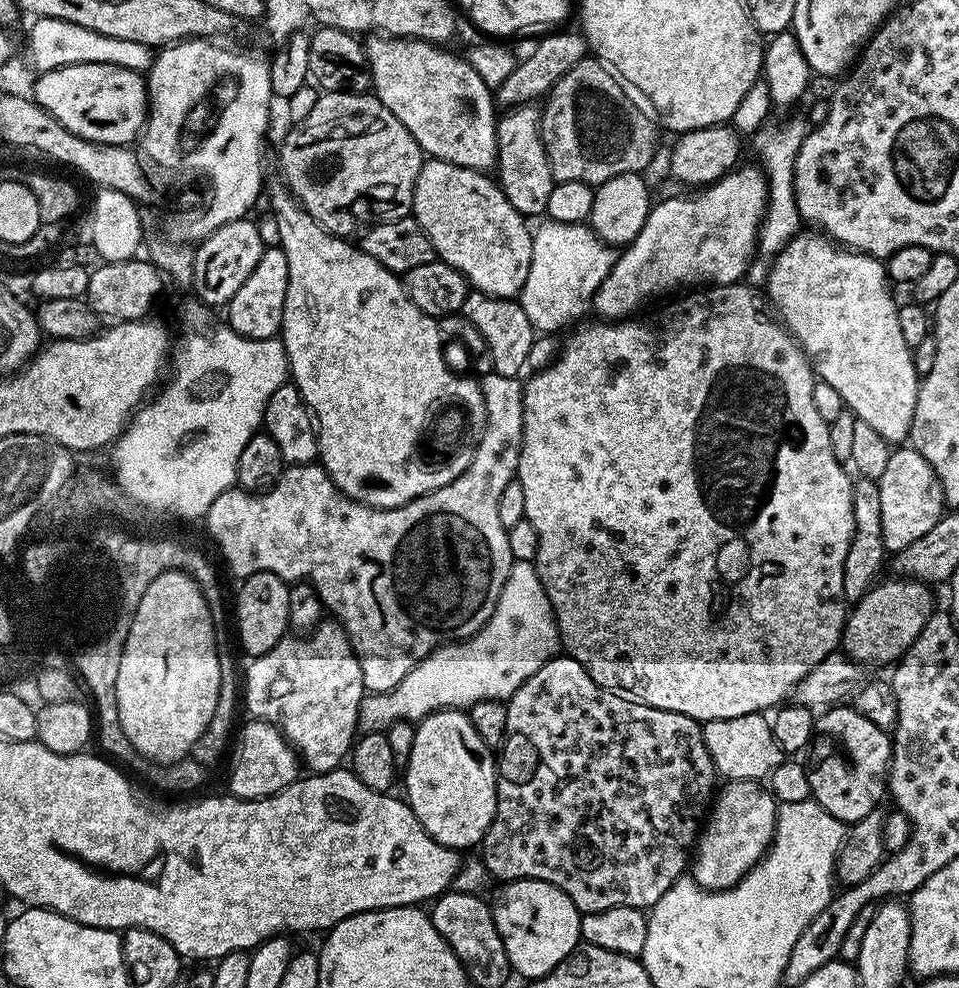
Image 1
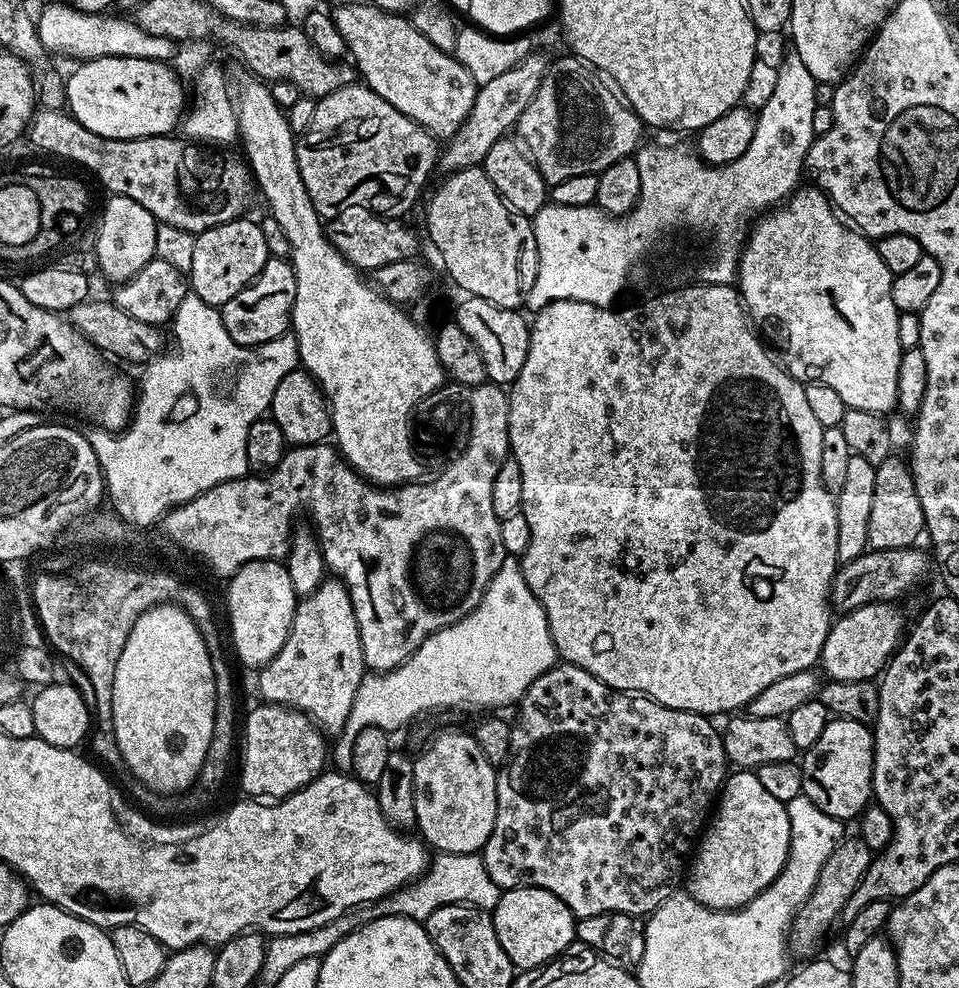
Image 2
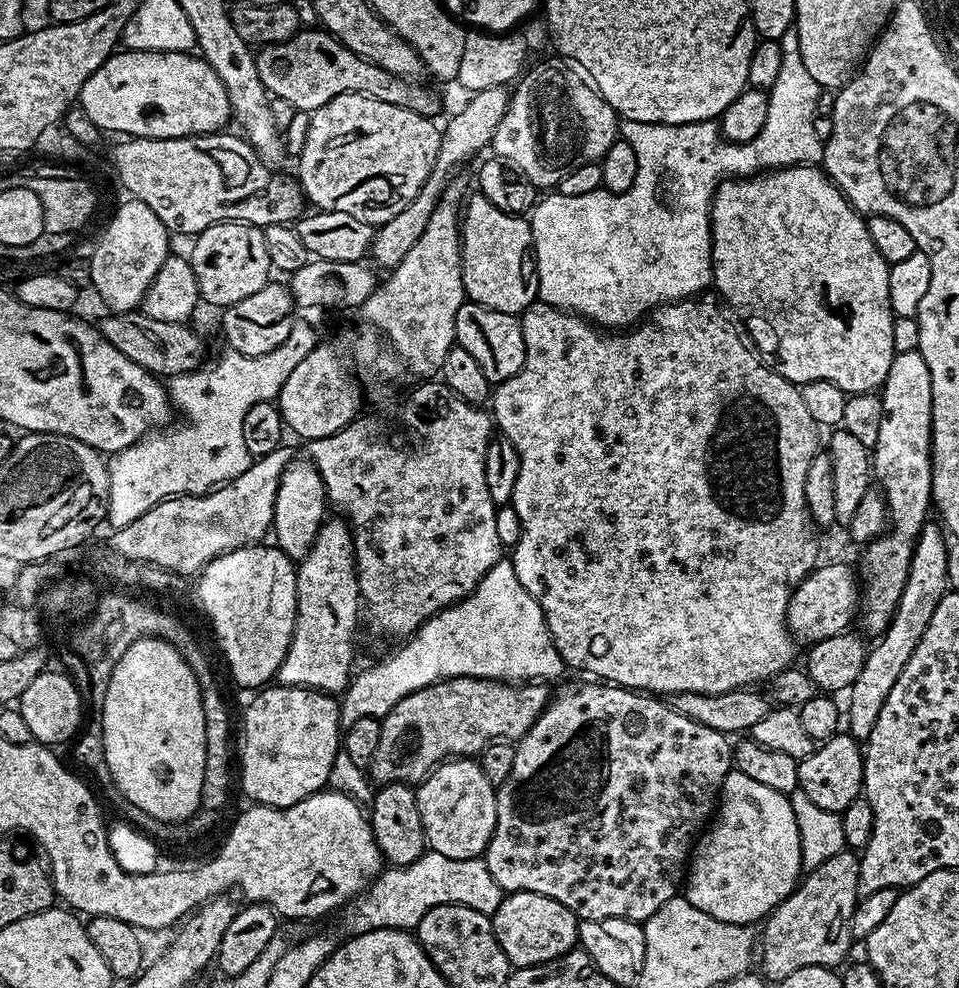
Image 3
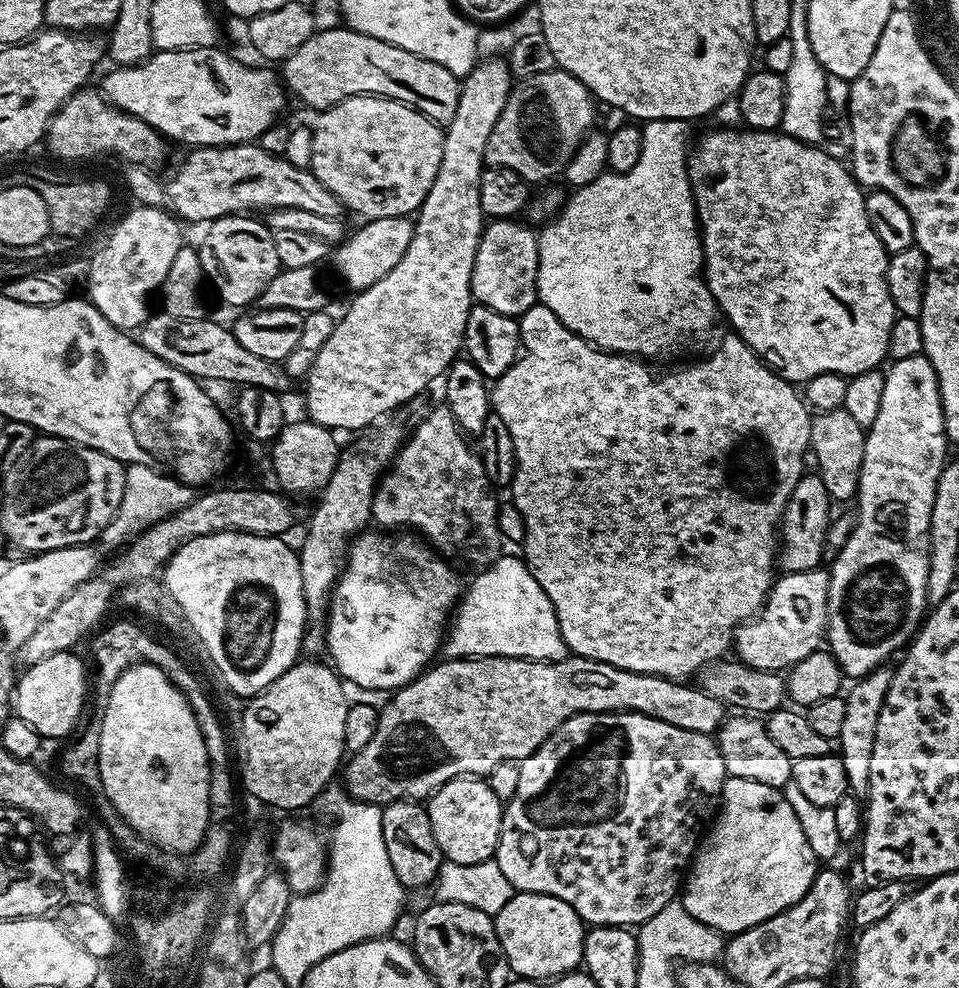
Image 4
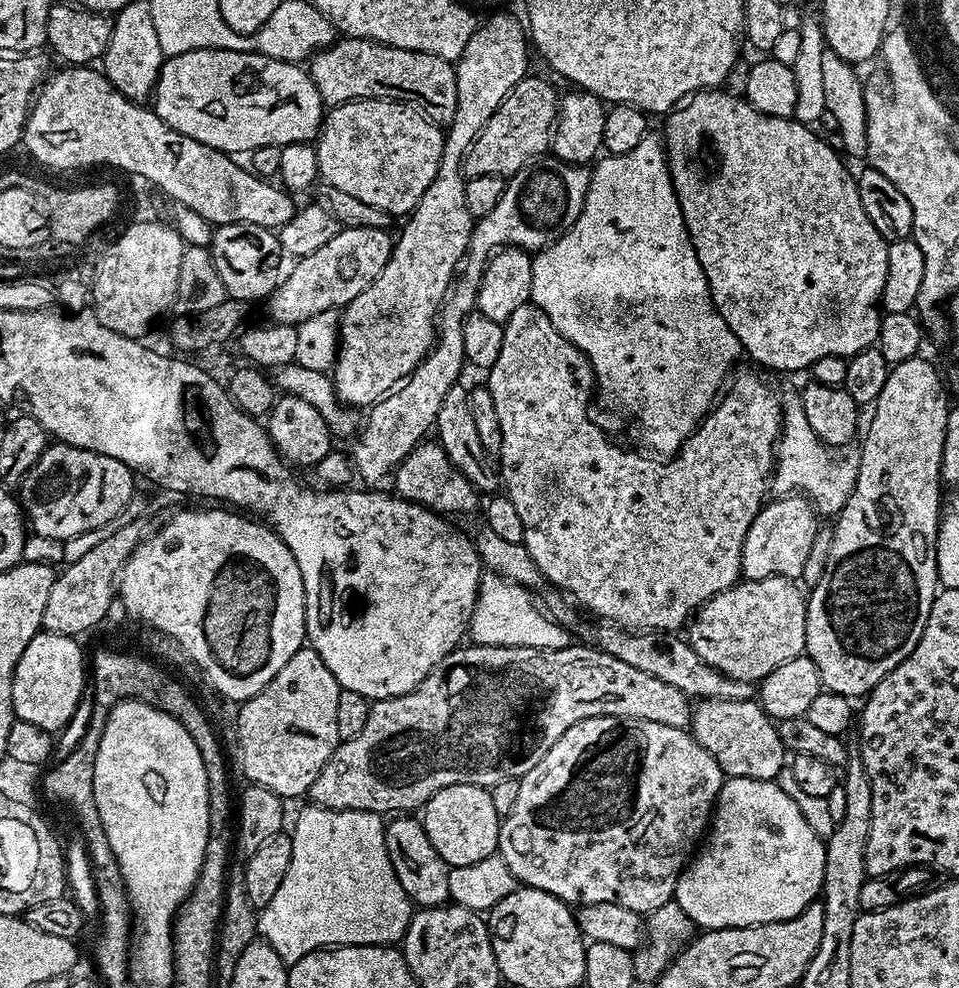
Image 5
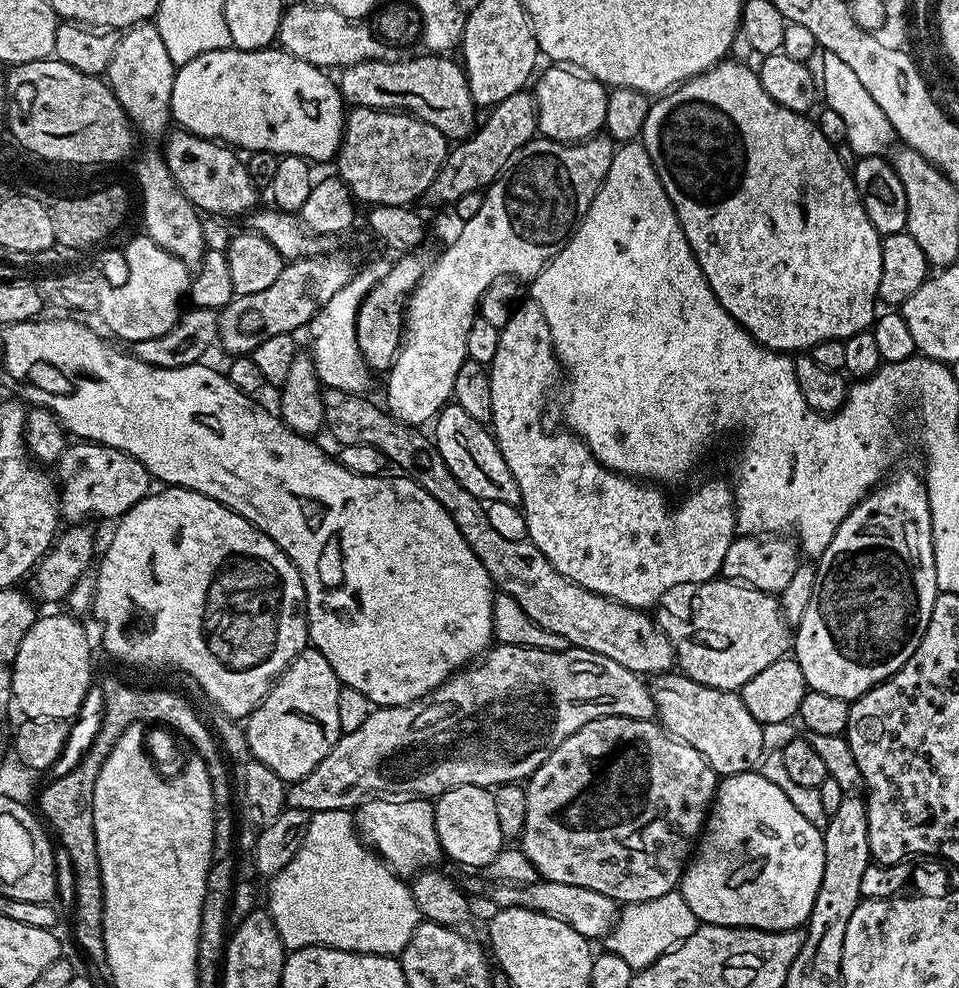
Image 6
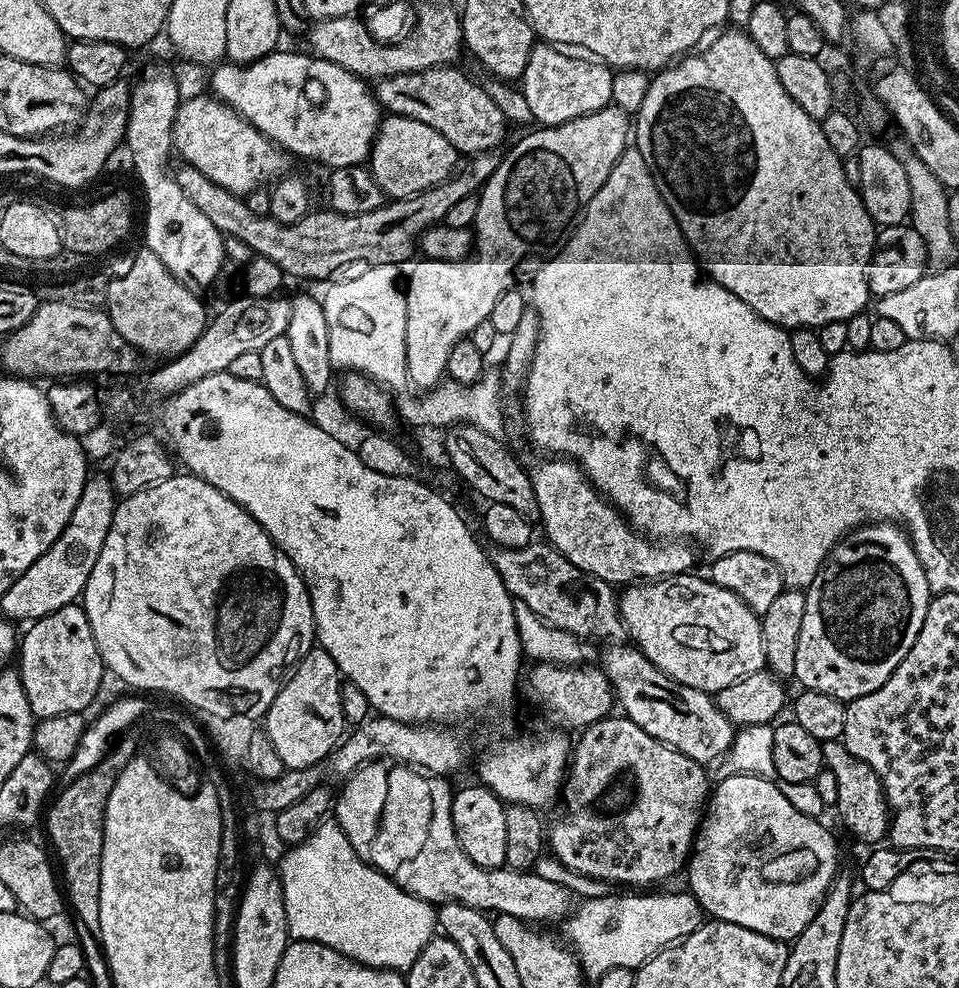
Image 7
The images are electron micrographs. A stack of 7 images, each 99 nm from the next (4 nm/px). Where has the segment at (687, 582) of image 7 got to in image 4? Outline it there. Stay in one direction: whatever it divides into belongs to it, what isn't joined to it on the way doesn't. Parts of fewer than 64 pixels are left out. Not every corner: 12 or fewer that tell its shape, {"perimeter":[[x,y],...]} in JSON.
{"perimeter":[[823,567],[775,577],[736,629],[740,663],[783,673],[828,631]]}

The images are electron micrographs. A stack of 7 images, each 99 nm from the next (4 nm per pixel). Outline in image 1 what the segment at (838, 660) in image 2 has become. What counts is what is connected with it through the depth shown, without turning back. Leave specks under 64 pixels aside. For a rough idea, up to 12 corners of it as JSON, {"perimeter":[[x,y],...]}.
{"perimeter":[[881,579],[851,605],[842,651],[899,661],[934,611],[929,585]]}

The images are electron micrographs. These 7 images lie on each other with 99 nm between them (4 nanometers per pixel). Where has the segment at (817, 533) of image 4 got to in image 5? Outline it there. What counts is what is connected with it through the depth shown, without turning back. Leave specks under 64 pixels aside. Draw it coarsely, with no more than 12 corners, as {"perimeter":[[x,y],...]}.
{"perimeter":[[803,494],[765,503],[746,532],[744,580],[799,581],[818,531]]}

